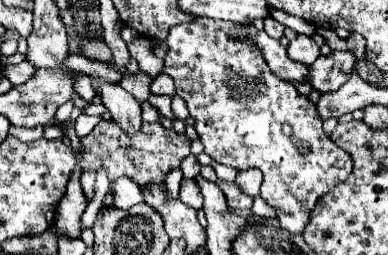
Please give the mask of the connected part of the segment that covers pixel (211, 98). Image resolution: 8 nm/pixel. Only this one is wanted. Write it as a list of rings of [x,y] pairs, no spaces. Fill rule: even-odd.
[[[194,18],[188,24],[170,28],[166,40],[170,50],[164,58],[164,72],[174,78],[176,94],[184,98],[190,116],[196,120],[194,128],[200,136],[200,142],[204,144],[204,152],[216,162],[236,170],[258,168],[268,184],[268,190],[262,190],[260,196],[278,212],[282,228],[292,234],[302,234],[314,202],[350,176],[352,158],[324,134],[322,118],[318,116],[314,102],[298,94],[290,82],[274,76],[262,54],[258,54],[250,42],[234,42],[228,38],[228,32],[234,30],[242,34],[242,26],[244,24]]]

